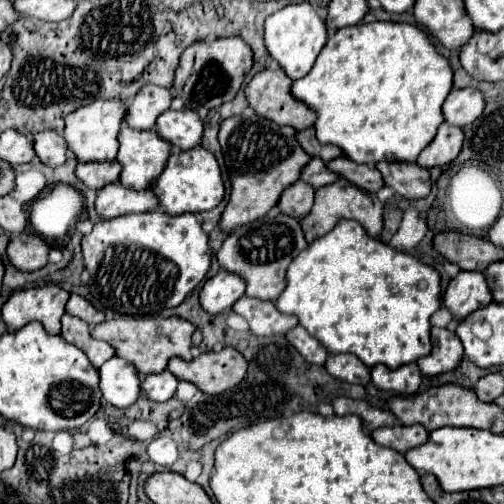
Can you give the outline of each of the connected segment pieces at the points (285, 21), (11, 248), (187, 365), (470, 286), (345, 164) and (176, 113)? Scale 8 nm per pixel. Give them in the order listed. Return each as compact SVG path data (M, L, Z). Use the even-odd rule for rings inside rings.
M308 2L288 4L286 8L268 16L264 40L270 56L286 70L286 74L292 80L298 80L312 70L320 50L328 40L328 30L326 30L326 22L316 14L316 10Z
M22 232L20 236L14 236L8 244L8 260L14 264L14 268L22 272L34 272L46 266L50 246L46 240L42 240L38 234Z
M226 346L220 352L200 354L190 362L170 358L168 370L180 380L196 384L204 394L218 394L228 388L228 382L240 382L246 376L248 360L232 346Z
M464 270L456 278L450 280L444 300L442 300L442 304L458 320L464 320L474 310L484 308L488 302L492 302L492 294L486 284L486 274L484 272L464 272Z
M340 156L332 162L328 162L328 168L336 174L340 174L342 178L346 178L352 184L358 184L358 188L368 190L368 192L378 192L384 188L384 180L380 176L380 172L374 166L368 164L356 164L346 156Z
M190 108L166 110L160 116L160 120L156 122L154 130L164 140L172 142L176 150L190 150L200 144L202 132L204 132L204 122Z

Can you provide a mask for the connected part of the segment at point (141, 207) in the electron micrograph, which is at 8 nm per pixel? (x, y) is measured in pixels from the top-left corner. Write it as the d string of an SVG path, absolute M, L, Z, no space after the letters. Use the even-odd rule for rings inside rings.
M118 182L104 186L96 198L96 210L106 220L132 214L132 212L156 210L158 206L160 206L158 198L150 188L130 190L130 188L122 188Z

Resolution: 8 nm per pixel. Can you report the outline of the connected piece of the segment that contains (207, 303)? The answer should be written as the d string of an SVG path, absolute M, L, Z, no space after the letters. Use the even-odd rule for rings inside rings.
M220 270L214 278L206 280L200 292L200 304L208 314L220 314L234 306L246 292L242 276Z

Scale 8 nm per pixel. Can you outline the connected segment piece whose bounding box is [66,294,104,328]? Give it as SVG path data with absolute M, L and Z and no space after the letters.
M72 294L68 304L66 304L66 312L72 314L72 316L78 316L82 320L86 320L90 324L90 328L98 326L100 322L104 322L104 312L96 310L86 298L78 296L78 294Z

